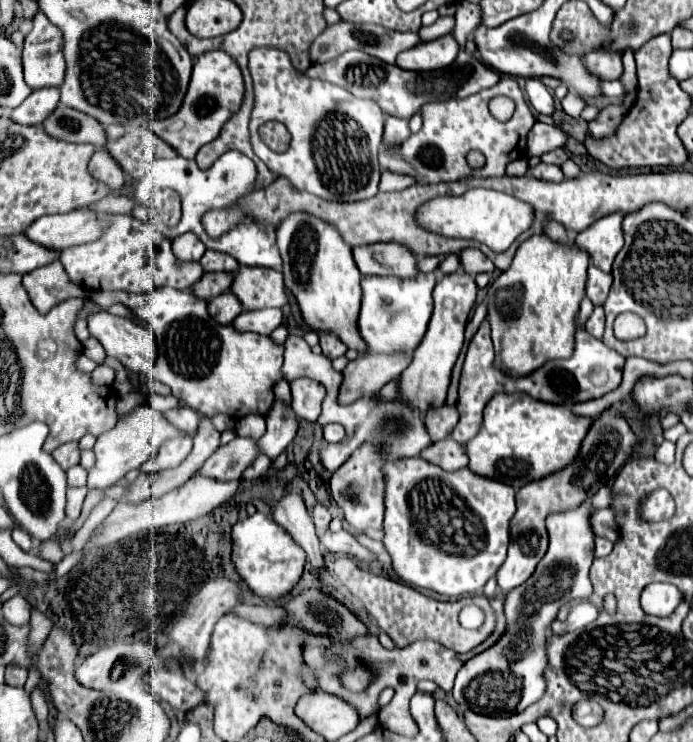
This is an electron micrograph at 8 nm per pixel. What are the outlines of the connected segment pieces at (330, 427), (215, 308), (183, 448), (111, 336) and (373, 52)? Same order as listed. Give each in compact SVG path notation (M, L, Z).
M327 424L323 428L323 436L327 442L341 442L345 438L345 428L341 424Z
M223 292L221 296L207 302L207 310L209 316L213 316L213 320L217 320L219 324L231 324L241 314L243 308L241 302L231 292Z
M177 438L177 440L169 440L169 444L161 446L161 452L145 462L139 470L141 472L159 472L159 470L167 470L167 468L177 468L191 452L193 448L193 440L191 438Z
M97 312L97 314L91 314L89 316L89 332L91 336L95 336L105 352L109 356L115 356L127 370L131 372L137 372L137 374L149 374L153 364L155 364L155 358L157 358L157 350L155 350L155 336L149 330L145 330L143 326L127 320L127 318L119 318L119 316L113 316L109 312Z
M337 22L337 24L329 24L311 44L309 48L309 58L311 64L323 64L329 62L337 56L341 56L347 50L361 50L367 52L369 56L375 56L387 64L395 64L395 58L399 52L413 48L415 44L419 44L419 36L413 32L395 32L395 30L387 30L375 24L353 24L353 22Z

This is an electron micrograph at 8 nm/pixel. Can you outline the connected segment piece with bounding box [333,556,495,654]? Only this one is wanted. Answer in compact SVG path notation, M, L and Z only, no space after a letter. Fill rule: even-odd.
M351 556L337 558L333 564L333 572L339 578L339 582L365 604L367 612L391 636L391 640L397 644L397 648L405 648L407 644L411 644L415 640L429 638L429 640L443 644L445 648L451 648L459 654L463 654L463 652L469 652L471 648L475 648L477 644L481 644L493 632L495 616L493 616L493 610L491 610L489 600L485 596L467 596L467 598L461 598L457 602L439 602L439 600L433 600L433 598L419 594L417 590L413 590L405 584L399 584L399 582L389 580L389 578L375 576L375 574L361 570ZM467 604L475 604L485 612L485 622L477 630L467 630L459 624L459 612Z

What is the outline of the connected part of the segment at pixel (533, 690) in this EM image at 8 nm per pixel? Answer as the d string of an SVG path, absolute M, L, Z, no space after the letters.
M585 502L575 510L551 514L547 518L549 550L541 558L541 562L537 564L537 570L533 572L533 576L525 584L517 586L515 590L511 590L505 596L507 628L501 634L501 638L491 648L487 648L485 652L467 660L463 664L463 668L459 670L459 674L455 678L455 686L453 686L453 698L457 704L463 700L467 704L467 708L471 708L477 714L511 716L511 714L523 712L529 704L537 702L545 694L545 688L547 688L547 684L545 684L547 632L549 632L549 628L551 628L553 620L557 618L557 612L563 604L567 604L571 600L585 600L593 594L593 586L589 580L589 568L593 562L593 532L589 526L589 514L591 514L591 504Z

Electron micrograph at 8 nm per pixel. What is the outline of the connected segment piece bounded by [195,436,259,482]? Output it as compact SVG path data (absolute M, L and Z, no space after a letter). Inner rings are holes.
M235 436L227 446L217 448L205 464L197 470L195 476L207 476L213 480L239 480L243 470L251 464L251 460L259 454L257 444L251 438Z

